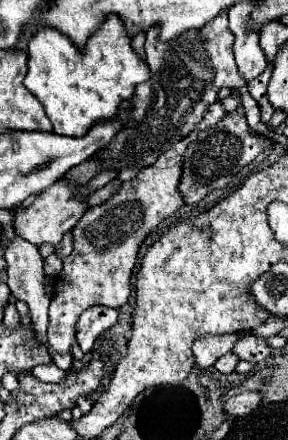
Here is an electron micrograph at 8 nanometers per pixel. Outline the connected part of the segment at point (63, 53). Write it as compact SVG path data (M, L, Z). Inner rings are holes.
M116 16L102 22L100 30L90 36L82 54L70 42L70 38L66 38L58 30L50 30L50 28L38 30L28 44L28 74L24 78L24 86L42 102L42 106L54 126L54 132L60 136L74 136L74 138L84 136L98 122L112 120L118 112L118 106L124 100L132 100L136 84L140 84L148 78L150 78L150 70L148 70L146 62L142 62L136 56L136 52L132 50L130 40L126 36L126 28Z

